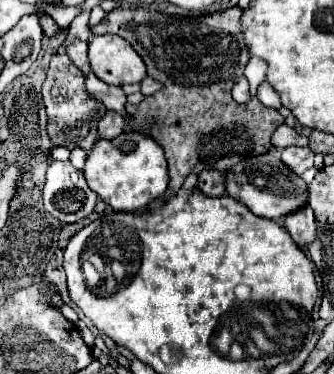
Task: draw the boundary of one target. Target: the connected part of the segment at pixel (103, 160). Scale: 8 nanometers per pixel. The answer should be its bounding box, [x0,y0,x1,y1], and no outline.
[83,131,169,211]

